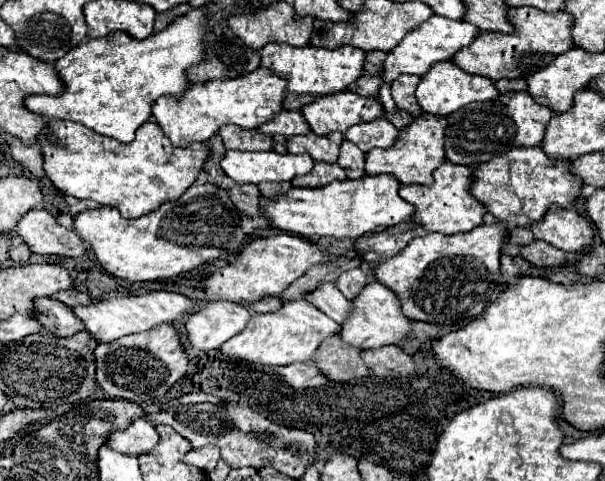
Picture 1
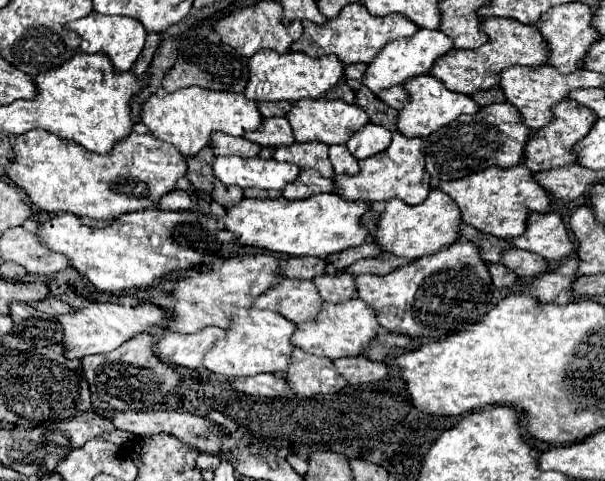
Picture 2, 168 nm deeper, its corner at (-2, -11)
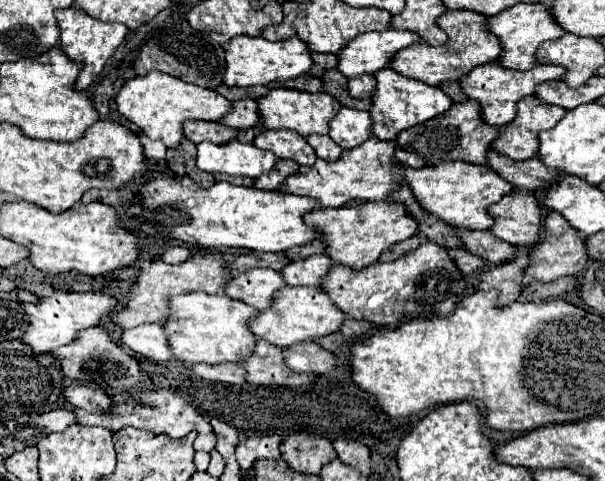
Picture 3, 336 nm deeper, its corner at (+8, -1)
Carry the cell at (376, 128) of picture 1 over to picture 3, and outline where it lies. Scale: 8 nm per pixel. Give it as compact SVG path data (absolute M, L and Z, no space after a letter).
M341 107L329 123L329 137L343 149L353 149L371 137L371 115L369 111Z

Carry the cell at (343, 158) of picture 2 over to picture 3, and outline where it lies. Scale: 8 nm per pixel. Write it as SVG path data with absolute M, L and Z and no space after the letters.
M309 135L307 143L313 147L315 155L325 161L337 161L343 153L343 149L329 135Z

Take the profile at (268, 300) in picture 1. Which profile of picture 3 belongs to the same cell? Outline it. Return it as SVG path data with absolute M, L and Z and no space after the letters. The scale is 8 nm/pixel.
M249 269L245 273L233 273L225 283L223 293L255 309L267 309L271 305L273 293L281 287L285 287L281 273L273 269Z

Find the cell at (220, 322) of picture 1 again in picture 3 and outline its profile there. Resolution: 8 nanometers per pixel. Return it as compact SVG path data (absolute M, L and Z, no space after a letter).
M145 323L133 329L123 329L121 345L131 349L133 353L147 357L151 361L169 361L171 351L167 347L163 327L159 323Z

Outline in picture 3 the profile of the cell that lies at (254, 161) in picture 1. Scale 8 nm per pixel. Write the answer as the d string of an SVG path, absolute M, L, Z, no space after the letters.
M201 141L197 145L197 167L207 173L227 173L255 179L269 173L275 163L277 157L273 153L239 141L229 141L223 145Z

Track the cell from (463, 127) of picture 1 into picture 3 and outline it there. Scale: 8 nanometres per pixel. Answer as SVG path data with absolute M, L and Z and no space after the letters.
M469 99L451 105L451 109L439 117L403 129L395 139L397 147L393 157L397 157L397 161L405 167L425 167L425 165L437 165L443 161L457 161L457 159L473 165L483 165L485 155L491 149L491 141L497 137L497 133L499 133L497 127L491 127L481 119L479 103Z

